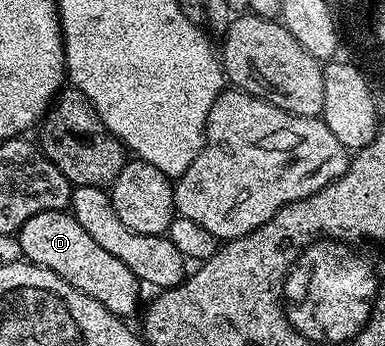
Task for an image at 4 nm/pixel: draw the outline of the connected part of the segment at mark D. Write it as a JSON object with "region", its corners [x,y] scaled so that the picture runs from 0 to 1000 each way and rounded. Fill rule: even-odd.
{"region":[[[166,607],[88,618],[88,630],[55,653],[47,691],[60,749],[70,760],[125,775],[301,913],[335,919],[351,908],[364,879],[369,815],[343,789],[338,769],[327,769],[327,757],[306,757],[296,734],[265,723],[265,711],[255,711],[255,699],[244,699],[244,688],[213,665],[195,624]]]}

